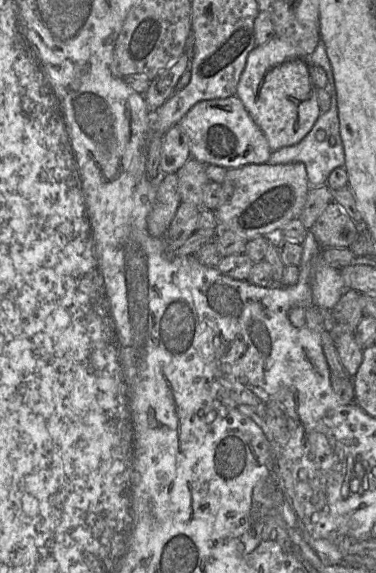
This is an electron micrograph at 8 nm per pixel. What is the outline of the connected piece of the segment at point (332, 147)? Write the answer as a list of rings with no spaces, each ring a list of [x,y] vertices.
[[[321,40],[313,53],[308,57],[308,60],[311,64],[323,68],[327,74],[328,83],[326,84],[325,88],[331,96],[330,107],[328,111],[319,116],[312,129],[299,143],[272,151],[268,162],[270,164],[304,164],[308,183],[310,188],[313,188],[326,185],[327,178],[331,171],[337,167],[344,166],[345,153],[339,132],[338,105],[334,76],[329,58],[327,56],[326,47]]]

